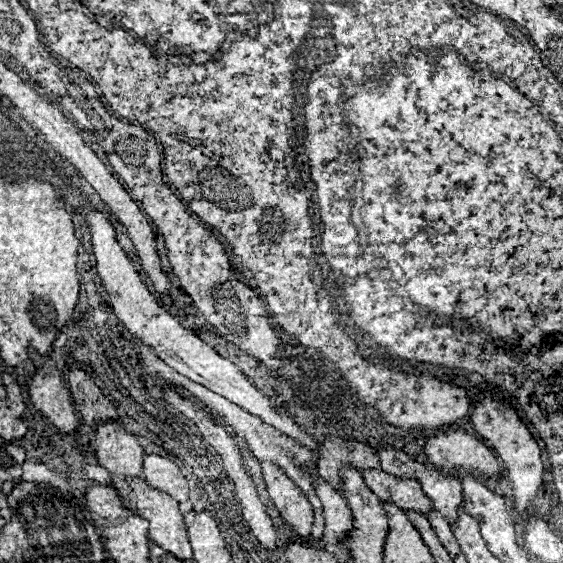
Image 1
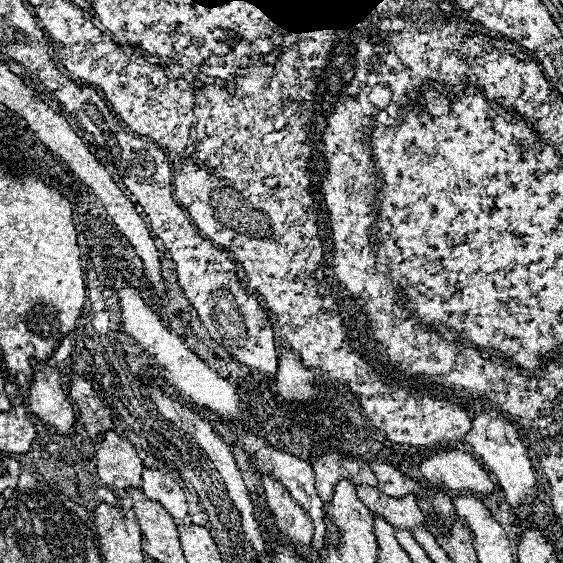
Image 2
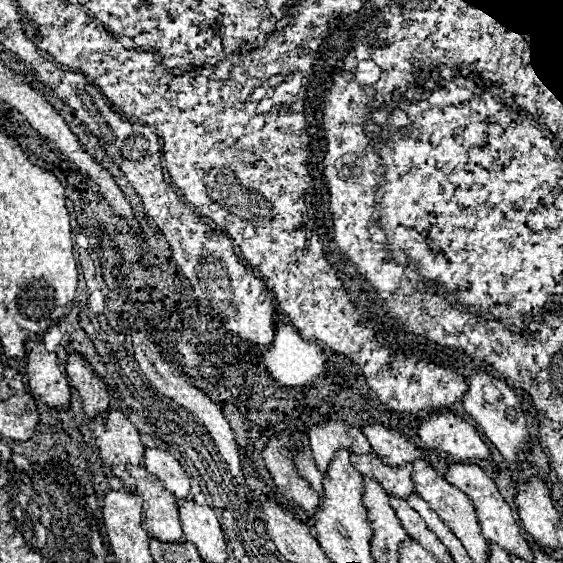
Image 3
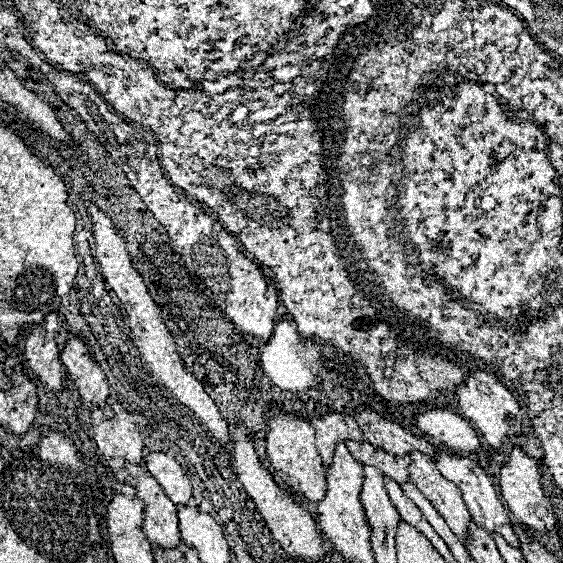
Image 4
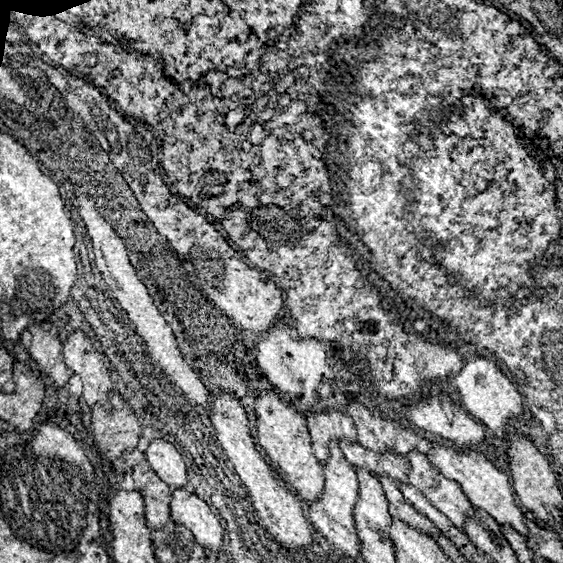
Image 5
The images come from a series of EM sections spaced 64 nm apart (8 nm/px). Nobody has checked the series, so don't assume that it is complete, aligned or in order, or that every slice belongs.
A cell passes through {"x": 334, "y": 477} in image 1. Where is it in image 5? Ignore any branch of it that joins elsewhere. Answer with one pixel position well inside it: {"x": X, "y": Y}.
{"x": 323, "y": 425}

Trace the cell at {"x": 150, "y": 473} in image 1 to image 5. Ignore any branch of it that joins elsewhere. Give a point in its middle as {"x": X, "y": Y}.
{"x": 165, "y": 461}

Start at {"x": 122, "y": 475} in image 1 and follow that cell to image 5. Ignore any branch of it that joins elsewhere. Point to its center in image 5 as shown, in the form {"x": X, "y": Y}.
{"x": 117, "y": 431}

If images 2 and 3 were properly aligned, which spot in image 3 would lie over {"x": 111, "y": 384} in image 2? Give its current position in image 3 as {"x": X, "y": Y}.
{"x": 109, "y": 368}

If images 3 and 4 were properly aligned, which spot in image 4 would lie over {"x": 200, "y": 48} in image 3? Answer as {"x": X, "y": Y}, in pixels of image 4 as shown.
{"x": 192, "y": 62}

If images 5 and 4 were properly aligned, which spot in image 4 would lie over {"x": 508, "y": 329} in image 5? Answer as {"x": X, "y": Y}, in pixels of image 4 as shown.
{"x": 512, "y": 337}

